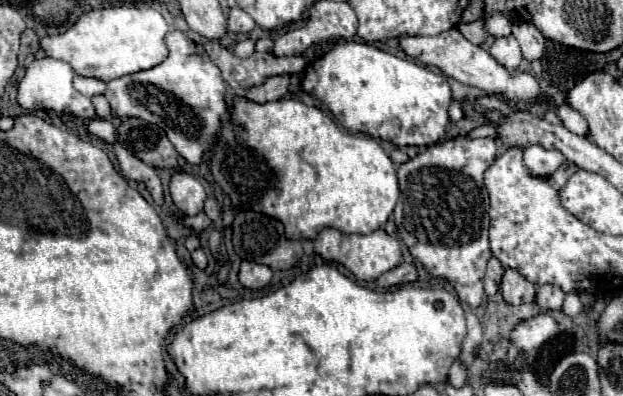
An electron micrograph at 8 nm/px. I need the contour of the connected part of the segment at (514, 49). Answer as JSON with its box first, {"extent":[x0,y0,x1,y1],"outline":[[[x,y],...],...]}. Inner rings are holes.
{"extent":[489,36,523,70],"outline":[[[513,36],[509,38],[497,38],[489,50],[489,54],[507,70],[517,70],[517,66],[521,64],[523,56],[521,56],[521,48],[517,44],[517,40]]]}

